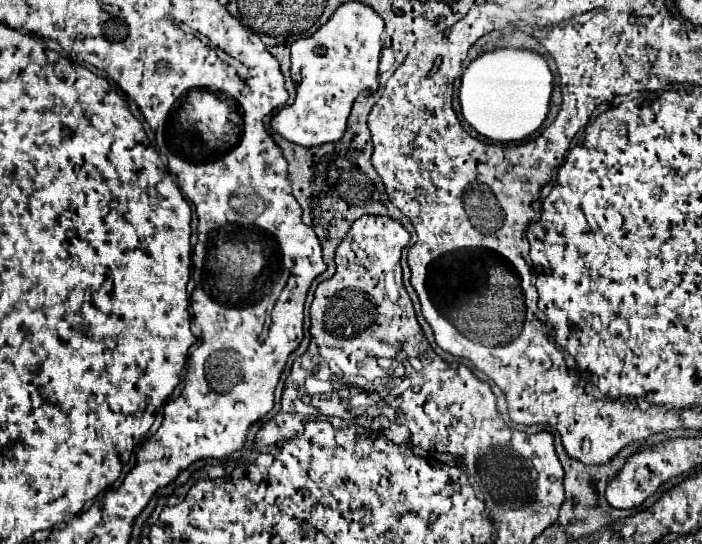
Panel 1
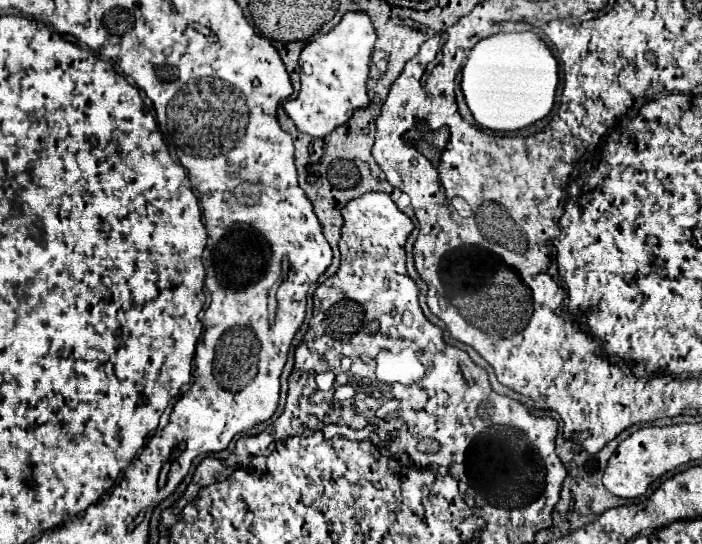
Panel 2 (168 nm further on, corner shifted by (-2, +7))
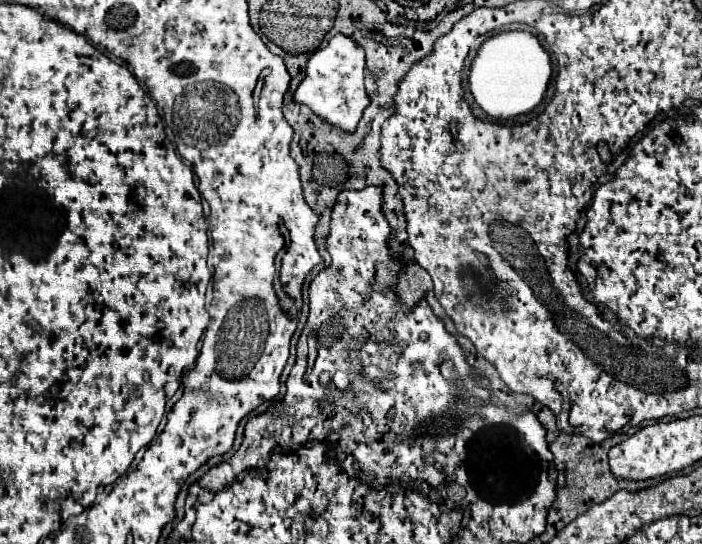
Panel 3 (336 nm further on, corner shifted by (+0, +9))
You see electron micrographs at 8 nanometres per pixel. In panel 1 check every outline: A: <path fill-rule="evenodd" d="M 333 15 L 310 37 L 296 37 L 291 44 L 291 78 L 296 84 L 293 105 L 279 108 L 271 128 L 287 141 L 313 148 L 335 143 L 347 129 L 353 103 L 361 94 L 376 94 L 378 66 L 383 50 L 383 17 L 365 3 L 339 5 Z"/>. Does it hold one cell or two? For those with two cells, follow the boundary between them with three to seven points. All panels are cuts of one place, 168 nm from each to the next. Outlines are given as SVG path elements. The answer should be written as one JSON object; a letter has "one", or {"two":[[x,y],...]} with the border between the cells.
{"A":"one"}

